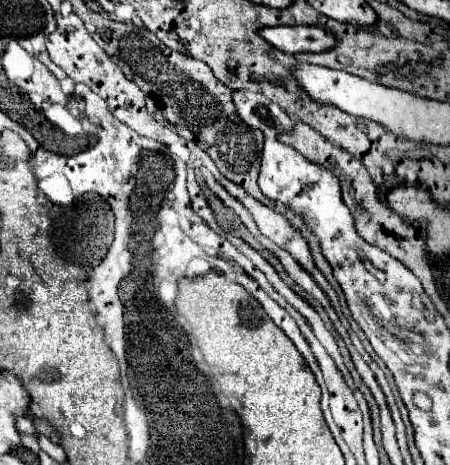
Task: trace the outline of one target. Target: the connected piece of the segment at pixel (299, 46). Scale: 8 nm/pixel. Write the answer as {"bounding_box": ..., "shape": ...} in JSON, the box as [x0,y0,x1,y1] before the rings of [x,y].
{"bounding_box":[258,26,336,54],"shape":[[[266,26],[260,28],[258,34],[286,54],[324,52],[336,44],[334,38],[318,26]]]}

